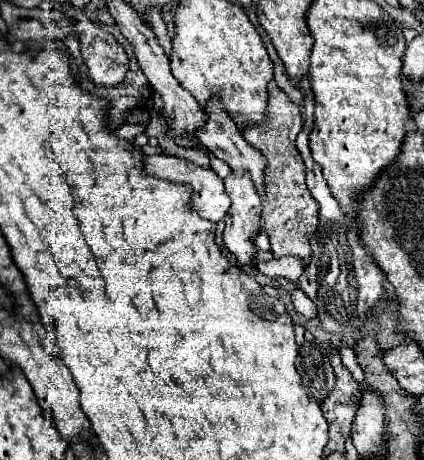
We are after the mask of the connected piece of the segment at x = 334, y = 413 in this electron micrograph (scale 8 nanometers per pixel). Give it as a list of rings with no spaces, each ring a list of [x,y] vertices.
[[[330,350],[330,364],[336,374],[336,386],[332,390],[334,404],[320,404],[320,408],[330,432],[342,432],[342,436],[346,436],[346,432],[352,430],[352,422],[362,404],[362,384],[358,384],[342,364],[338,350]]]

